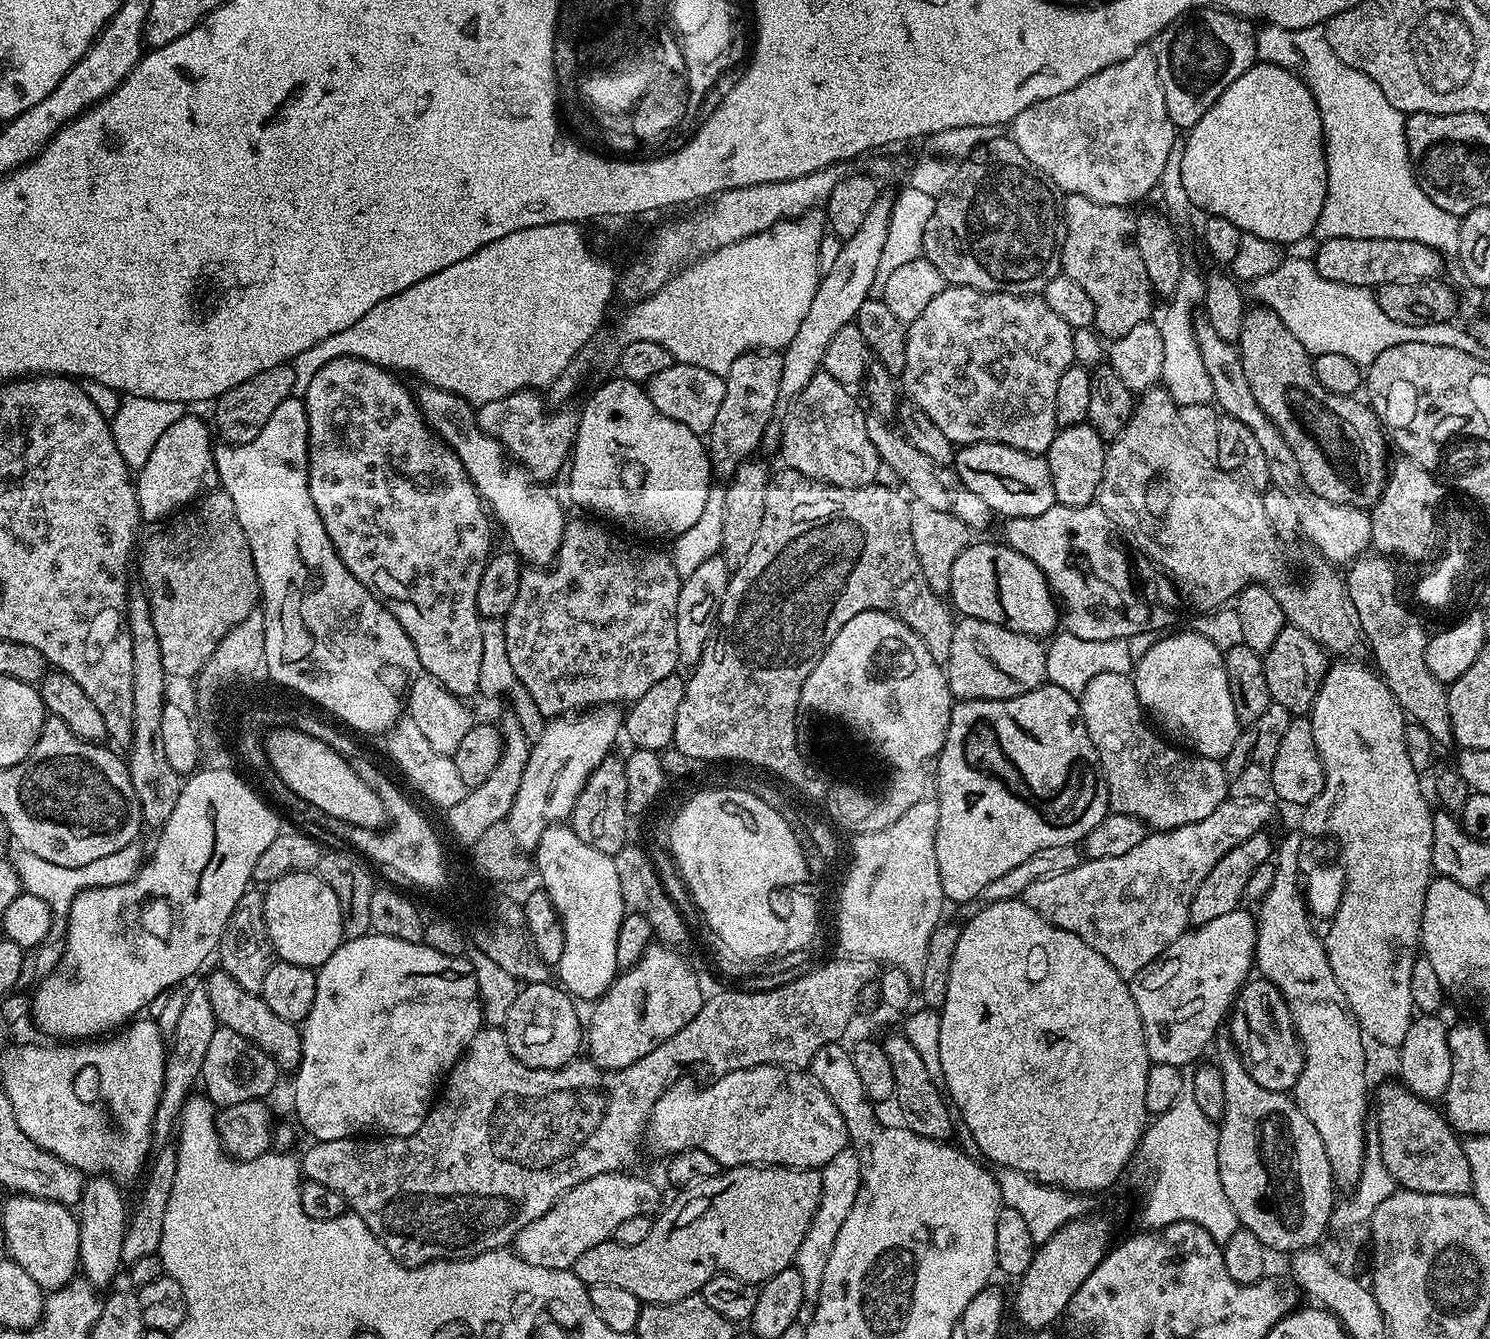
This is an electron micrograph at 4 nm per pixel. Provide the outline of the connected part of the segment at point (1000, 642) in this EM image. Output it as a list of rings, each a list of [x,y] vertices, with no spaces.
[[[969,616],[957,619],[946,665],[948,689],[957,701],[1009,700],[1040,687],[1048,679],[1046,648],[1037,637],[1018,634]]]

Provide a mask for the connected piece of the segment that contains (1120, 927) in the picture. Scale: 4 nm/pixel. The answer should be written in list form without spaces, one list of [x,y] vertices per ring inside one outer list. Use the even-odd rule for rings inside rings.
[[[1227,799],[1207,818],[1169,832],[1153,831],[1134,850],[1118,858],[1085,859],[1066,874],[1054,874],[1026,886],[1024,904],[1046,922],[1078,934],[1086,946],[1098,950],[1125,978],[1136,976],[1164,953],[1189,927],[1190,902],[1218,858],[1246,842],[1272,820],[1267,799]]]

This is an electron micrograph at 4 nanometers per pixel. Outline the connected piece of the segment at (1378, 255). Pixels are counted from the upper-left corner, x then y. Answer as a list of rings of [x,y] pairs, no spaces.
[[[1330,238],[1319,241],[1314,263],[1318,274],[1322,278],[1330,278],[1330,282],[1342,282],[1350,286],[1362,286],[1373,290],[1381,284],[1390,282],[1418,282],[1419,280],[1434,280],[1441,275],[1441,253],[1434,251],[1430,246],[1422,246],[1422,242],[1406,242],[1394,238]]]

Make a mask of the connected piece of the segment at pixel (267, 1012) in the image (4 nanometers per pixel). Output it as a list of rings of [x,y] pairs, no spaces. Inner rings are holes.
[[[222,970],[215,971],[209,974],[206,987],[219,1027],[234,1030],[234,1034],[242,1034],[242,1038],[254,1042],[263,1052],[274,1058],[281,1073],[295,1073],[302,1058],[301,1029],[286,1022],[286,1018],[278,1018],[278,1014],[274,1014],[274,1010],[266,1006],[263,996],[250,990],[242,990],[242,986],[238,986],[238,982],[230,978],[230,974]]]

